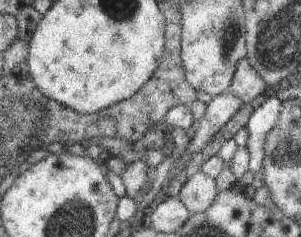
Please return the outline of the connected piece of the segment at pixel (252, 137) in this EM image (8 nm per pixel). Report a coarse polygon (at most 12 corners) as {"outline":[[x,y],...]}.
{"outline":[[268,97],[249,118],[248,171],[263,170],[263,144],[281,113],[282,101]]}

